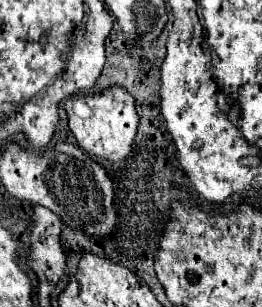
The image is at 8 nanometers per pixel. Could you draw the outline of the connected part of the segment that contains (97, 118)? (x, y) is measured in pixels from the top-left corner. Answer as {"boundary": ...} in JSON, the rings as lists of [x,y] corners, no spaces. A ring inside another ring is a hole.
{"boundary":[[[110,87],[102,95],[82,95],[66,99],[64,103],[68,113],[68,127],[74,133],[78,147],[82,147],[86,153],[106,159],[110,163],[124,161],[132,153],[132,143],[136,137],[136,129],[140,123],[140,117],[134,107],[134,97],[126,93],[122,87]]]}

